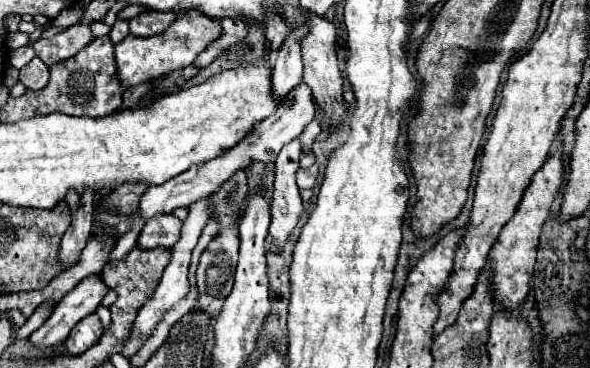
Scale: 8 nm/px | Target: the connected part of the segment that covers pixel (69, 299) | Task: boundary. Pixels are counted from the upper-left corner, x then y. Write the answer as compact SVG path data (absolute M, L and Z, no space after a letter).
M86 276L74 290L70 290L54 308L52 316L30 336L30 342L36 348L62 344L70 330L88 314L92 314L102 298L106 296L108 286L100 276Z

